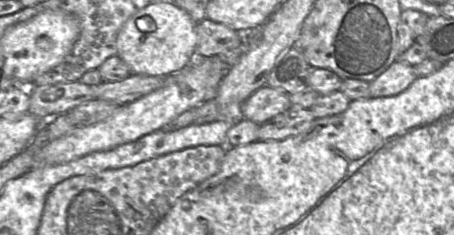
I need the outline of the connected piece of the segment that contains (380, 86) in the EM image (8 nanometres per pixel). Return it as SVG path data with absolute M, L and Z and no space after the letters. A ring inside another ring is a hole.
M394 62L370 84L370 97L395 96L406 90L416 79L414 67L402 62Z

